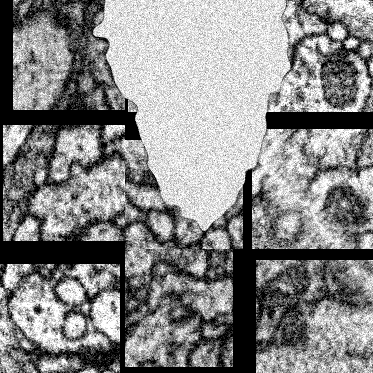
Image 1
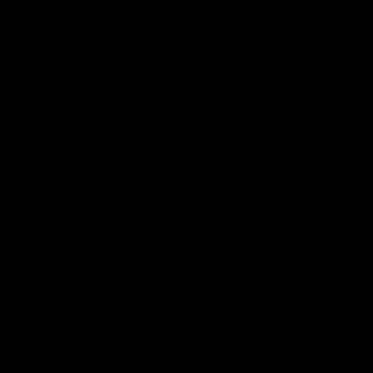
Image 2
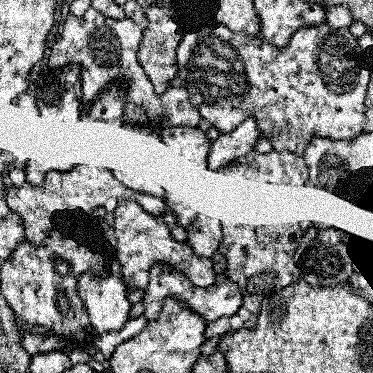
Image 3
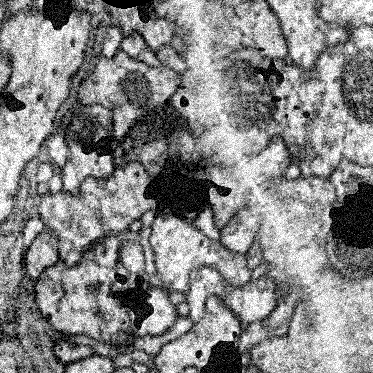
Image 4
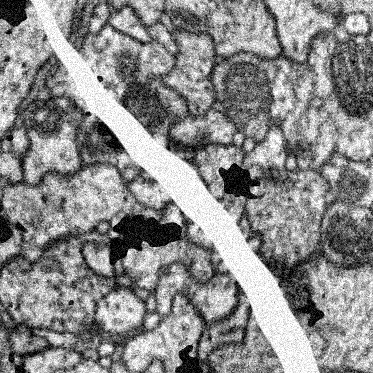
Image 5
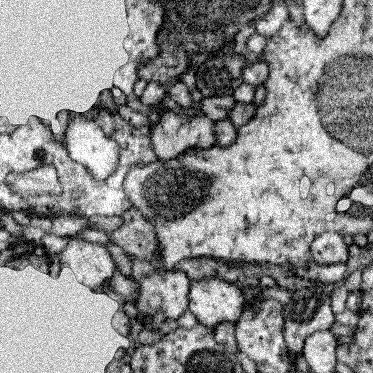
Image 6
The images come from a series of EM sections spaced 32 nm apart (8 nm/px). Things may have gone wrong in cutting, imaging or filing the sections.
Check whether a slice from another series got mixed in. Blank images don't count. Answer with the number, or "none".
6

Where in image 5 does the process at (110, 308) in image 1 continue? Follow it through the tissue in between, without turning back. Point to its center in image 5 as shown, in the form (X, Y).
(122, 313)

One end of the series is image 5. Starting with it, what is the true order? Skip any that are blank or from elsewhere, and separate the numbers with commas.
5, 4, 3, 1

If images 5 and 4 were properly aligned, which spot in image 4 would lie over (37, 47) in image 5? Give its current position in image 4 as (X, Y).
(65, 53)

